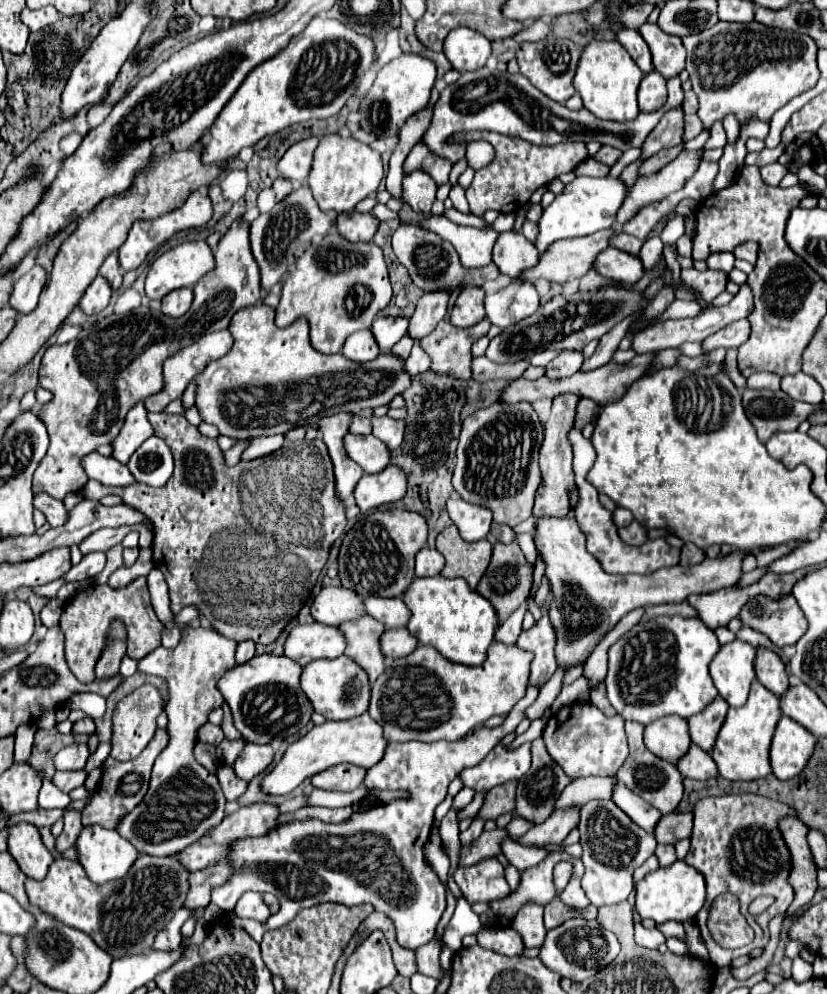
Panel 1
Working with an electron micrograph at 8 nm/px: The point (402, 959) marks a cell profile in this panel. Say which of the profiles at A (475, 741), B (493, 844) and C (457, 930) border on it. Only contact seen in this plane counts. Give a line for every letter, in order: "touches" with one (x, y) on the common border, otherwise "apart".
A: touches (401, 946)
B: apart
C: apart

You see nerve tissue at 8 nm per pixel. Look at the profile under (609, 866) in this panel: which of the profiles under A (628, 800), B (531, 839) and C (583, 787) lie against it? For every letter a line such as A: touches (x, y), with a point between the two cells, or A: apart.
A: touches (631, 818)
B: touches (578, 816)
C: touches (595, 799)

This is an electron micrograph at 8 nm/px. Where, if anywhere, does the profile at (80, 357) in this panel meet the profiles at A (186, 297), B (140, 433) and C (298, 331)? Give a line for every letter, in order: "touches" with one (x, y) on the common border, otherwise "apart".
A: touches (179, 316)
B: touches (124, 420)
C: touches (239, 310)

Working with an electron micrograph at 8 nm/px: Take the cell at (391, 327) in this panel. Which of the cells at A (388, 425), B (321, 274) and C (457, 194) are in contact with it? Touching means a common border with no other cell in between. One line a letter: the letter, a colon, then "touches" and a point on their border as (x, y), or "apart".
A: apart
B: touches (374, 319)
C: apart

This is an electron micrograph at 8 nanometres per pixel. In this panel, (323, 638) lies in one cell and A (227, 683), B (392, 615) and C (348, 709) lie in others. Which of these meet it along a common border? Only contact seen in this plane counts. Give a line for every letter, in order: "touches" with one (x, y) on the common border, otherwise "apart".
A: touches (293, 660)
B: apart
C: touches (323, 658)

